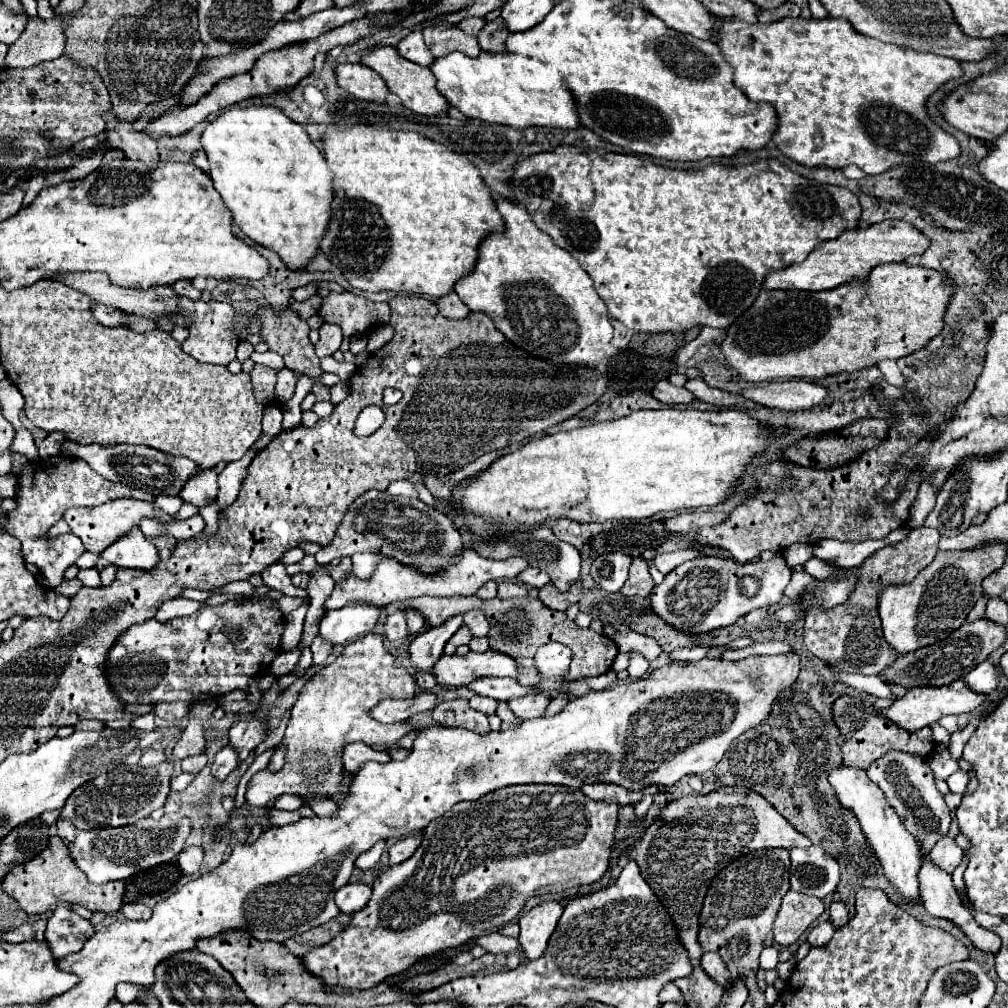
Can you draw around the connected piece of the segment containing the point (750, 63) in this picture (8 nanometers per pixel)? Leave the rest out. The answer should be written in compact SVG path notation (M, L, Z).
M716 18L716 20L720 20L720 40L716 42L718 44L718 48L722 50L722 54L724 54L724 58L732 64L732 68L734 68L734 84L750 98L750 100L754 100L754 102L768 102L768 104L772 104L774 108L776 108L776 112L778 112L778 130L776 130L776 134L774 134L774 146L782 152L782 154L786 154L788 158L792 158L792 160L796 160L798 164L802 164L802 166L806 166L806 168L846 168L846 166L850 166L850 164L854 164L854 166L858 166L860 170L864 170L866 174L880 174L880 172L886 172L888 168L892 168L892 166L898 166L898 164L912 164L912 162L916 162L916 160L920 160L920 162L926 162L926 164L938 164L938 162L944 162L944 160L954 160L956 156L960 156L960 144L958 144L958 140L954 138L954 136L950 136L948 132L944 132L938 124L934 124L932 120L928 120L928 110L926 110L926 102L928 102L928 98L930 98L930 94L934 94L942 84L946 84L946 82L950 82L950 80L954 80L954 78L960 78L964 72L962 72L962 66L960 66L960 62L956 62L954 58L948 58L948 56L938 56L938 54L930 54L930 52L918 52L918 50L912 50L912 48L904 48L904 46L898 46L898 44L886 44L886 42L880 42L880 40L874 40L874 38L868 38L868 36L862 36L862 34L856 34L856 30L848 24L848 20L844 20L844 18L824 18L824 20L804 20L804 18L784 18L784 20L780 20L780 22L774 22L774 24L746 24L746 22L740 22L740 20L722 20L722 18Z

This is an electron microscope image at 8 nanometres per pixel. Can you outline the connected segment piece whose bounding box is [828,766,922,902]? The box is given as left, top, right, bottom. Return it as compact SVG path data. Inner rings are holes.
M848 766L832 768L828 774L828 782L834 788L840 804L844 804L844 808L852 810L856 814L856 818L860 820L862 830L866 832L870 846L876 848L876 854L878 854L882 868L884 868L884 874L892 882L892 886L896 886L896 890L900 894L904 894L906 898L910 898L914 902L922 902L920 900L920 886L918 886L920 848L918 848L914 836L906 832L898 814L886 802L882 790L866 776L864 770L848 768Z

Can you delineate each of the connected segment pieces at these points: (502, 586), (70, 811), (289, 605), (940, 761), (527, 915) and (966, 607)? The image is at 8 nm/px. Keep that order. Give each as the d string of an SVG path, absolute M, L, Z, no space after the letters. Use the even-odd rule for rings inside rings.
M500 582L498 584L498 598L514 598L514 596L526 596L528 590L524 584L518 582Z
M162 762L152 768L140 766L122 766L108 774L102 774L88 784L82 784L72 792L68 804L64 804L62 816L58 820L58 836L64 842L70 842L70 828L76 830L98 830L108 826L126 826L140 818L150 816L156 808L162 806L170 792L170 776L174 772L172 762Z
M282 596L282 598L278 598L278 600L272 600L272 606L274 606L274 608L278 608L278 610L286 616L286 614L290 614L294 608L302 606L304 602L306 602L304 598L290 598L290 596Z
M936 747L933 751L928 757L929 766L936 779L946 780L948 776L958 770L957 760L947 760L953 758L940 747Z
M544 902L530 912L524 912L520 918L520 936L528 960L536 960L544 954L550 934L554 932L558 920L562 916L562 906L558 902Z
M990 544L972 552L938 552L934 562L910 584L884 588L878 596L878 610L886 642L898 654L908 654L950 636L956 628L960 628L960 624L964 624L968 612L982 596L982 580L1000 568L1004 558L1004 544Z

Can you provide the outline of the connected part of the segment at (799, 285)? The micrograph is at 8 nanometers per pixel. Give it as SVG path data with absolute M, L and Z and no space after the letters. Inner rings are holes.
M884 220L868 228L856 228L842 232L836 240L820 244L812 256L802 264L792 264L780 272L770 272L766 276L764 288L770 290L832 290L852 280L866 280L870 270L884 262L904 262L908 256L920 256L928 248L930 240L916 226L906 220Z

